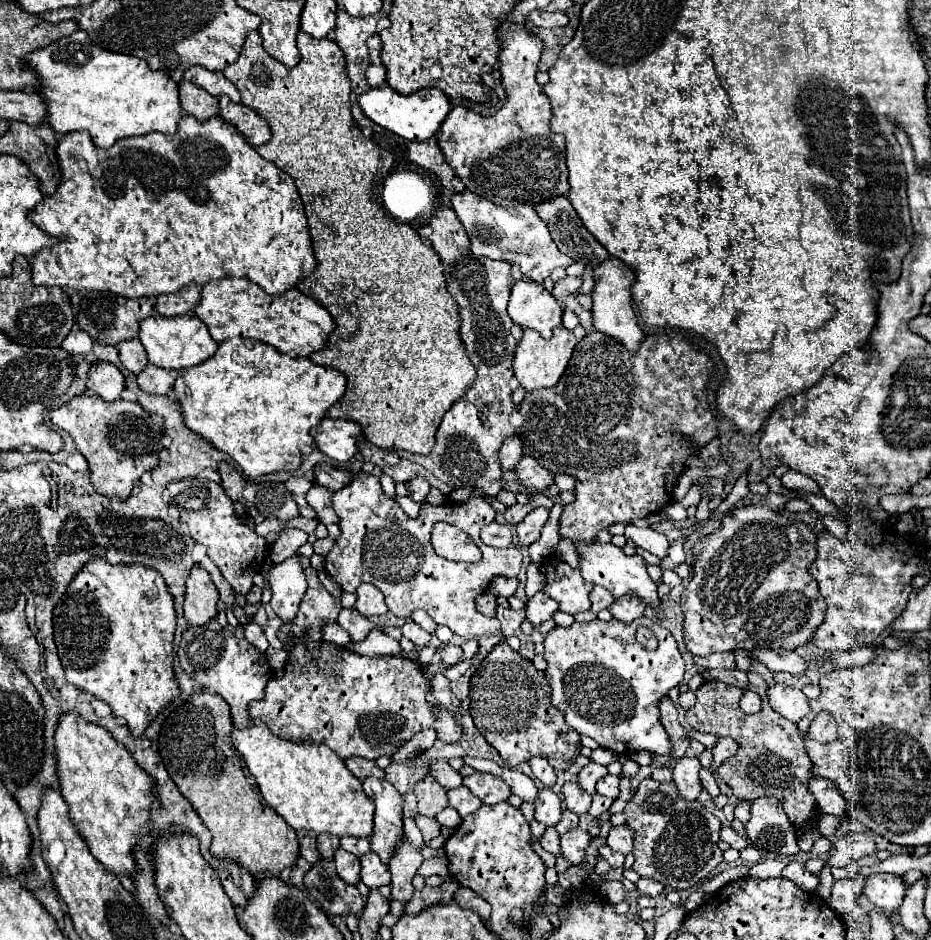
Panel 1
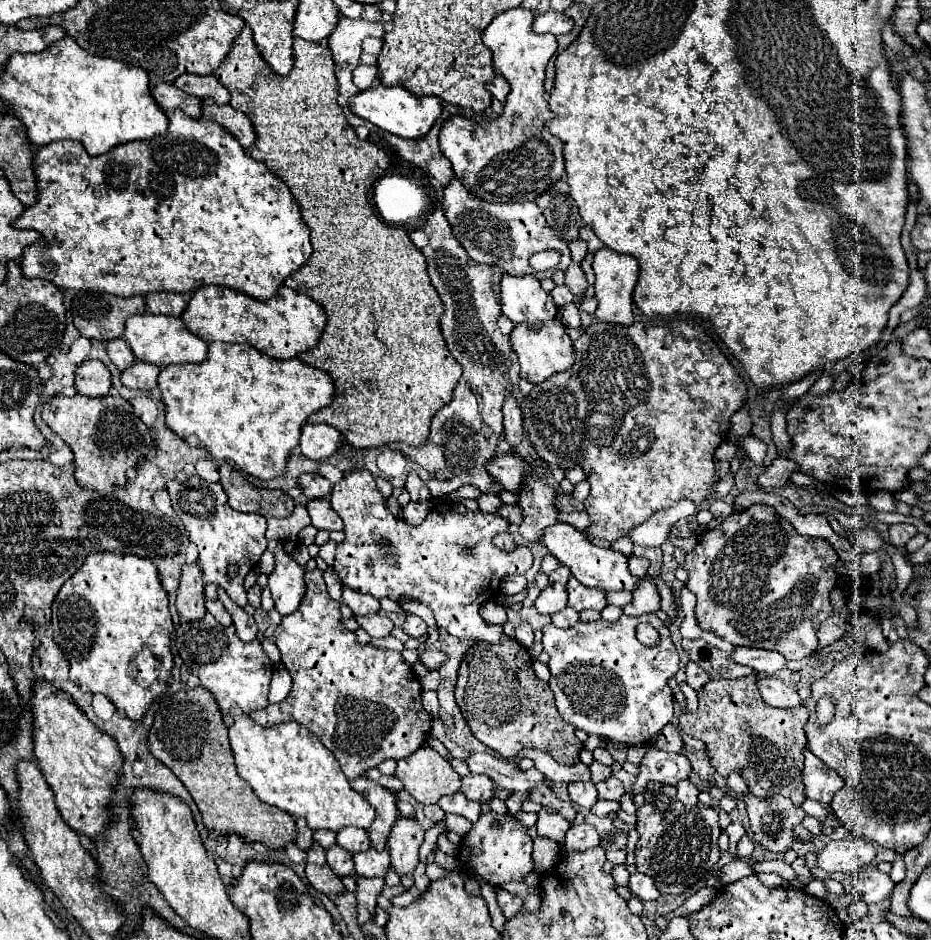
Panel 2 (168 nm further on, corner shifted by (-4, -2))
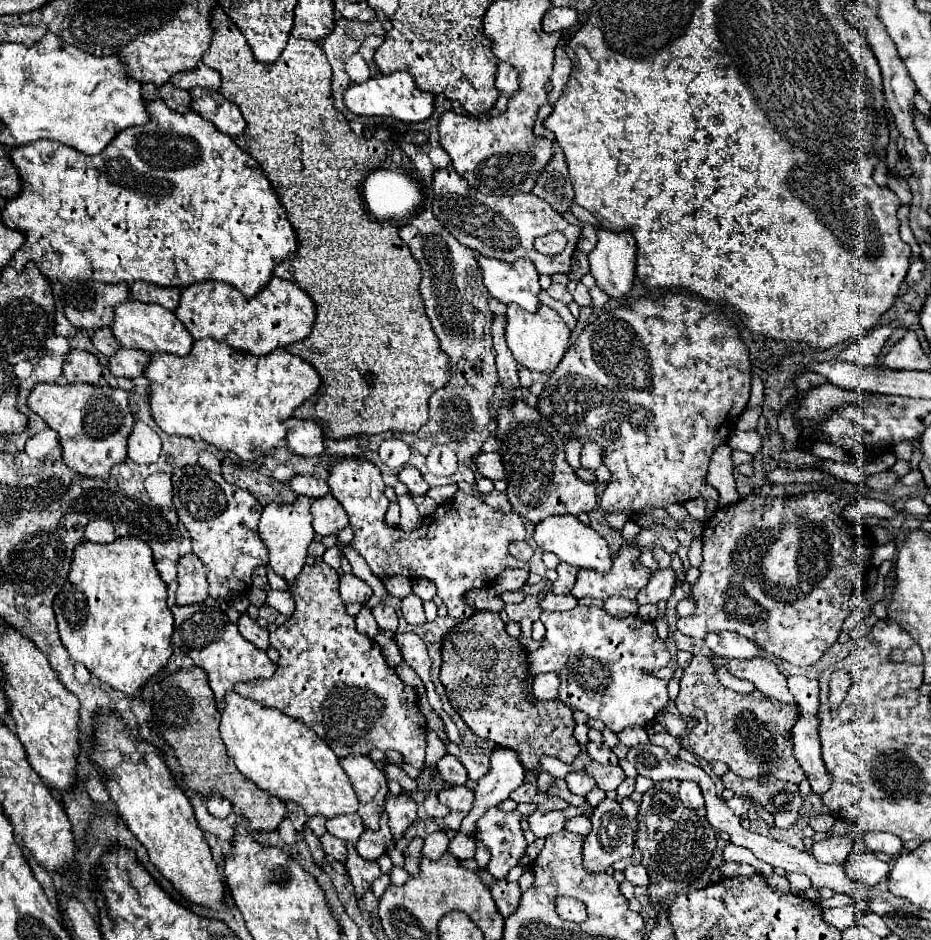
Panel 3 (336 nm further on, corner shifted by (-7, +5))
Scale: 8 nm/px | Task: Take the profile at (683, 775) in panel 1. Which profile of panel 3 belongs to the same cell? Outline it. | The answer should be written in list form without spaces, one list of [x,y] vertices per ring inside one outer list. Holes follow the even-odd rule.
[[[685,780],[681,782],[679,786],[679,800],[685,808],[693,808],[693,810],[699,810],[703,808],[703,796],[701,796],[701,788],[691,782],[691,780]]]

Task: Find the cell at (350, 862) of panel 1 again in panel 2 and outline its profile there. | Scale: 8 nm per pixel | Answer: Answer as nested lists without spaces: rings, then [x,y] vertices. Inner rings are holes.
[[[334,845],[334,847],[330,847],[330,849],[326,851],[326,861],[328,861],[328,865],[332,867],[332,871],[334,871],[338,877],[346,877],[346,875],[350,875],[350,873],[354,871],[352,855],[350,855],[346,849],[338,847],[338,845]]]

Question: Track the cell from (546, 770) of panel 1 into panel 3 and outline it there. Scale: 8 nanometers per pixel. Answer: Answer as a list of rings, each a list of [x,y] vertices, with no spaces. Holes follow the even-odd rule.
[[[495,748],[489,756],[487,774],[477,782],[473,810],[465,816],[459,832],[471,836],[471,832],[475,832],[477,820],[485,814],[485,810],[507,800],[509,794],[523,784],[523,778],[525,774],[517,754],[507,748]]]

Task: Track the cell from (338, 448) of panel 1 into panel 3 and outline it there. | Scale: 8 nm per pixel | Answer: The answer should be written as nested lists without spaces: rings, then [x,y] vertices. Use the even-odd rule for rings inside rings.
[[[289,418],[287,426],[287,448],[297,456],[319,456],[323,452],[323,430],[311,420]]]

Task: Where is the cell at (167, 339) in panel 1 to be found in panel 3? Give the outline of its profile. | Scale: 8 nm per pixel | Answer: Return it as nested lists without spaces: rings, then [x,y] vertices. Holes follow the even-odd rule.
[[[127,300],[127,302],[115,306],[115,318],[113,318],[111,330],[123,348],[139,348],[149,354],[169,352],[175,356],[187,356],[193,346],[191,334],[187,334],[187,328],[175,318],[173,312],[163,310],[163,306],[143,304],[143,302],[135,302],[135,300]]]

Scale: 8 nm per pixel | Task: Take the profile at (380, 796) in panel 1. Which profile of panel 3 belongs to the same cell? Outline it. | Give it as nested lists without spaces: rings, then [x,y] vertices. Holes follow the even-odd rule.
[[[349,754],[339,760],[341,768],[349,776],[355,794],[359,798],[359,810],[357,814],[363,818],[365,828],[377,830],[381,808],[387,796],[387,778],[377,764],[363,754]]]

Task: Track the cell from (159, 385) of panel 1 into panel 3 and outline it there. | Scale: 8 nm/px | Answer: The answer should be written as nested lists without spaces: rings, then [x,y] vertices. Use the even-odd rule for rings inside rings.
[[[119,348],[113,356],[109,356],[109,370],[115,376],[135,378],[135,376],[141,376],[143,366],[147,366],[147,358],[149,358],[149,354],[143,350]]]

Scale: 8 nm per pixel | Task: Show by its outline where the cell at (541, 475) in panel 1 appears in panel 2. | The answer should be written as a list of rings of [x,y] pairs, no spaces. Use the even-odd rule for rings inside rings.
[[[500,455],[488,463],[488,473],[496,477],[502,489],[518,493],[520,485],[528,477],[528,465],[520,455]]]

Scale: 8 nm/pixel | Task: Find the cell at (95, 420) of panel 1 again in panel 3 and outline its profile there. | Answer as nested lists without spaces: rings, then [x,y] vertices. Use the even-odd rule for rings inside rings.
[[[37,384],[27,396],[27,406],[57,432],[63,462],[71,470],[83,476],[99,476],[107,480],[111,468],[125,462],[127,436],[135,424],[125,390],[91,384]]]

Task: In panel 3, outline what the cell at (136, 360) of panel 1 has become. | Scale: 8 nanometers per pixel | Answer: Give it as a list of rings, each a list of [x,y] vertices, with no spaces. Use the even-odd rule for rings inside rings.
[[[105,326],[105,328],[97,328],[97,330],[93,332],[91,340],[93,340],[93,346],[95,346],[101,354],[105,354],[105,356],[111,356],[111,354],[119,348],[119,344],[115,342],[115,338],[113,338],[109,326]]]

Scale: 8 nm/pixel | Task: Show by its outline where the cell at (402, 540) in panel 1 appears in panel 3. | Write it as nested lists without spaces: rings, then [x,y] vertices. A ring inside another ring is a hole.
[[[355,456],[333,460],[327,484],[349,516],[349,524],[355,532],[351,546],[365,558],[373,574],[379,578],[401,574],[407,578],[431,580],[449,616],[455,620],[465,620],[475,612],[463,602],[465,592],[491,586],[505,568],[529,570],[529,562],[521,562],[509,554],[509,544],[513,540],[525,540],[523,518],[515,512],[497,512],[481,498],[457,490],[455,496],[427,516],[417,530],[405,532],[385,524],[385,512],[389,508],[385,482],[379,468],[369,460]]]

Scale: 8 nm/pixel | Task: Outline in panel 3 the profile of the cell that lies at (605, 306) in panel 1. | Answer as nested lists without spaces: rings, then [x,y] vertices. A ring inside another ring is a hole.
[[[599,228],[597,238],[597,246],[589,254],[591,274],[611,298],[623,298],[635,278],[635,238],[629,230],[611,232],[607,228]]]

